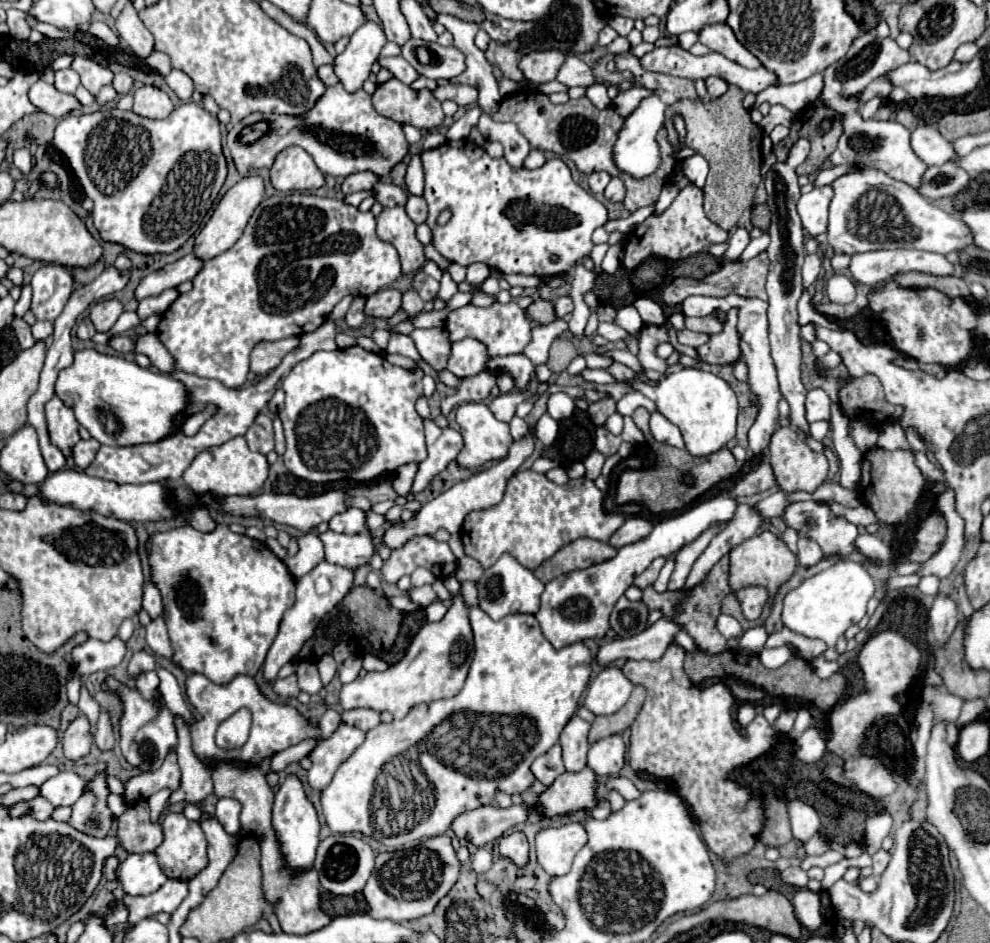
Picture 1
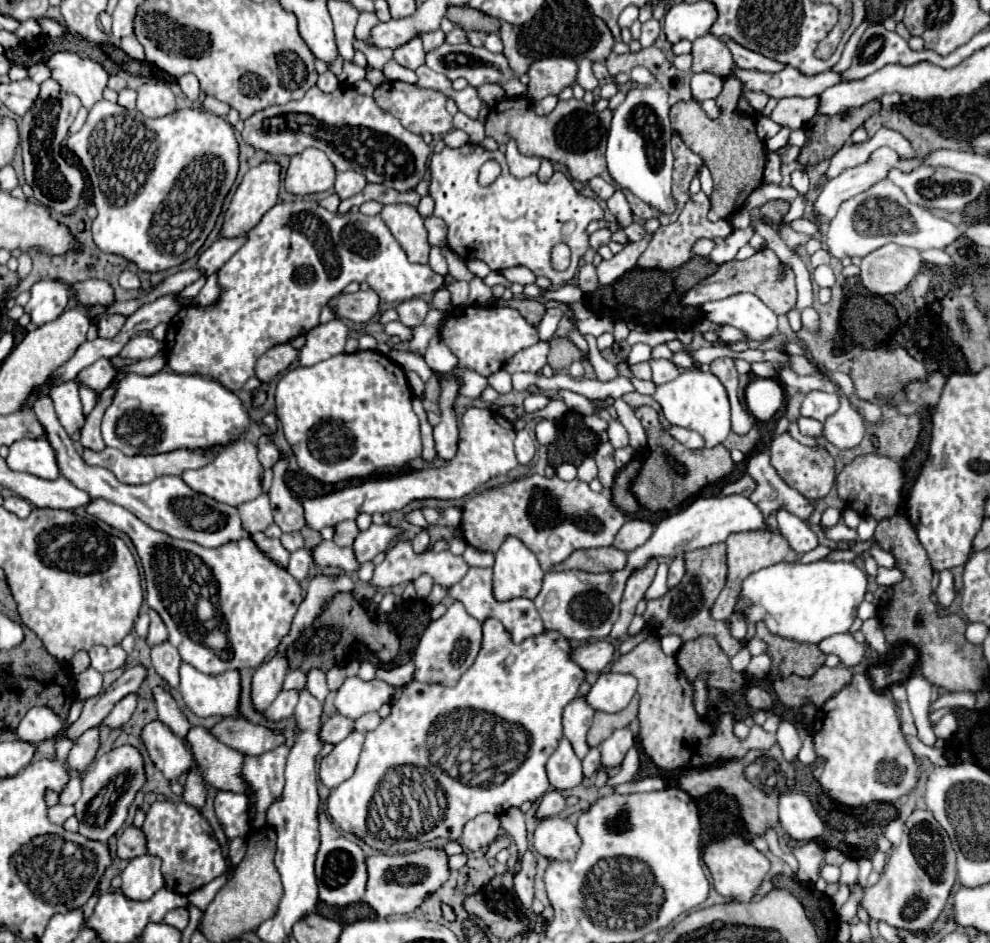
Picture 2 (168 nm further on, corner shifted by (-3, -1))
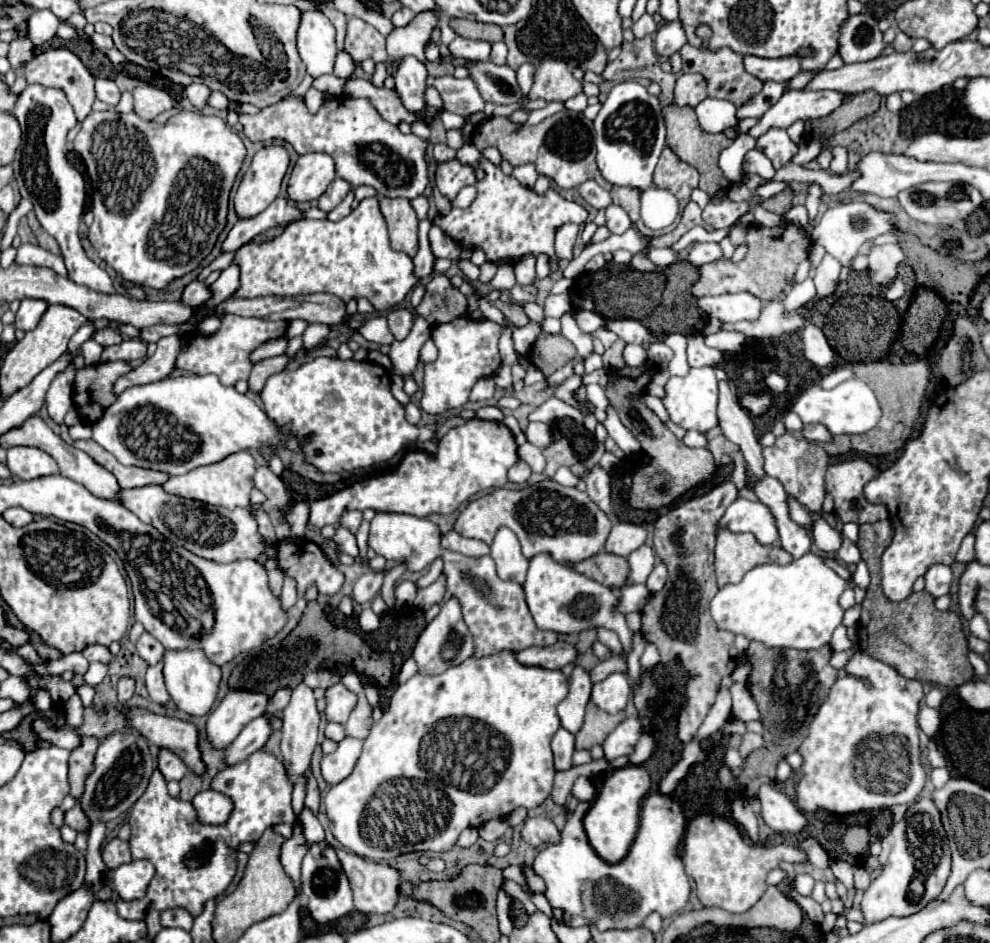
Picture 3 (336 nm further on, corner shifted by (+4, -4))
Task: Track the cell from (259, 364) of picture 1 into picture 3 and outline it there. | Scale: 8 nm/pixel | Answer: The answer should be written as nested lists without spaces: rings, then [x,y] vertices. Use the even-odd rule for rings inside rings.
[[[285,354],[275,356],[275,358],[265,358],[265,360],[257,362],[253,366],[251,376],[249,376],[249,390],[251,392],[261,392],[265,382],[267,382],[267,378],[277,374],[277,372],[281,372],[281,370],[285,370],[287,362],[289,362],[289,356],[285,356]]]

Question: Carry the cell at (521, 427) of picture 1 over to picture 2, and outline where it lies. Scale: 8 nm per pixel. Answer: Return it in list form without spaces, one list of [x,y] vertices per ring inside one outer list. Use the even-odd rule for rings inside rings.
[[[526,429],[518,431],[516,435],[516,441],[514,441],[514,447],[516,447],[516,457],[518,457],[518,463],[522,465],[528,465],[536,453],[536,445],[530,437],[530,433]]]

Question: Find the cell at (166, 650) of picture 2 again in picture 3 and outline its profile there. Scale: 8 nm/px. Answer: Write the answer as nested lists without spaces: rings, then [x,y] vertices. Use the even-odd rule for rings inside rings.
[[[163,662],[149,666],[149,670],[147,670],[147,692],[149,692],[151,700],[157,704],[165,704],[169,700],[169,692],[165,688],[165,680],[163,680]]]

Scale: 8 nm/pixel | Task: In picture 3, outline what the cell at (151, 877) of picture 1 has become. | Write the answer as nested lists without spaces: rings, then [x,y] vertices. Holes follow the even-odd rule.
[[[133,860],[113,870],[113,890],[121,900],[141,900],[153,876],[155,866],[149,860]]]

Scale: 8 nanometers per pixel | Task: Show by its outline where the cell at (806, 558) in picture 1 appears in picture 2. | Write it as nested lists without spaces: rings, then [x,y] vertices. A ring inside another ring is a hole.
[[[780,509],[776,513],[776,519],[778,519],[778,531],[786,537],[786,541],[798,555],[804,555],[818,547],[818,539],[814,531],[800,517],[794,517],[788,511]]]

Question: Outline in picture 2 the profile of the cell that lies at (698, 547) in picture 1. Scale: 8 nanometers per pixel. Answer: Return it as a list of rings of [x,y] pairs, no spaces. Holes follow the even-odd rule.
[[[674,557],[672,563],[670,563],[670,571],[668,571],[668,587],[670,587],[670,589],[676,587],[676,585],[682,581],[684,569],[686,569],[684,561],[682,561],[680,557]]]

